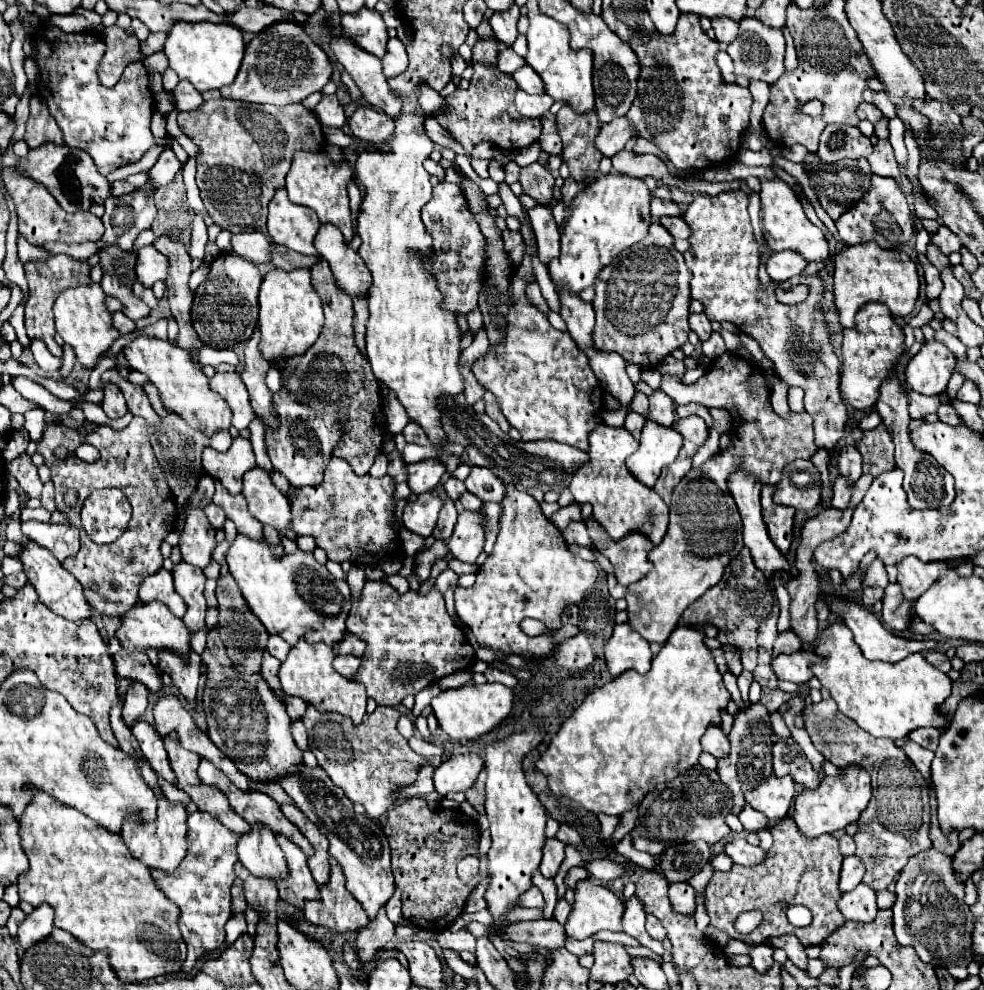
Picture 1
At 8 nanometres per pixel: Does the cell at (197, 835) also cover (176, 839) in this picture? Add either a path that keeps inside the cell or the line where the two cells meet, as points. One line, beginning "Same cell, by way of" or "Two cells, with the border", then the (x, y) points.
Two cells, with the border (151, 871), (162, 871), (164, 874), (169, 874), (180, 866), (182, 860), (185, 860), (187, 854), (187, 819), (189, 816)

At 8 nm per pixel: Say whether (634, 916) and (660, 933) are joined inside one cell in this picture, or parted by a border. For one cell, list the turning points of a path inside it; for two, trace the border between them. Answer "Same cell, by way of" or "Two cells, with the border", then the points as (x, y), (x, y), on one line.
Two cells, with the border (647, 915), (646, 930), (648, 931), (648, 934), (654, 940), (663, 942)

